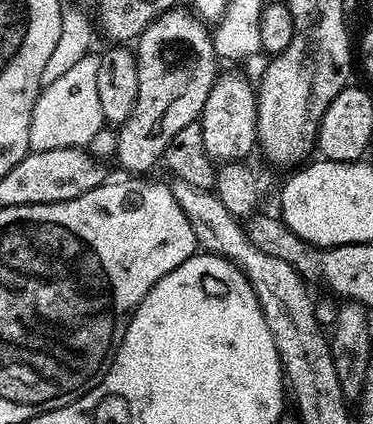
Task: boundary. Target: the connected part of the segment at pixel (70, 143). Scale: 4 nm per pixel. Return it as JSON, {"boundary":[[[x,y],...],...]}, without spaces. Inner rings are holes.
{"boundary":[[[86,54],[69,72],[53,84],[40,89],[33,104],[33,116],[29,124],[31,150],[52,150],[53,148],[86,148],[99,129],[105,126],[101,112],[101,100],[97,100],[97,68],[99,54]]]}

